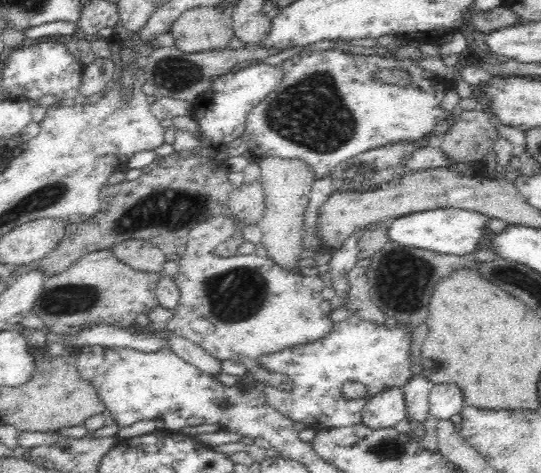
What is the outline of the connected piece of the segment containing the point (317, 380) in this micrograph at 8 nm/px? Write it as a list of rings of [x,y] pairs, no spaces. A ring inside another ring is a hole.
[[[356,314],[350,316],[341,323],[337,323],[324,339],[319,339],[308,345],[299,345],[275,354],[263,355],[258,361],[257,369],[267,369],[277,374],[279,372],[287,375],[291,380],[293,389],[281,391],[272,385],[261,386],[267,403],[271,404],[279,413],[286,415],[294,422],[303,422],[305,425],[313,424],[313,427],[347,427],[361,423],[362,409],[372,396],[378,395],[381,391],[391,389],[391,387],[401,386],[413,376],[411,372],[411,346],[413,343],[413,333],[404,327],[397,325],[392,329],[385,325],[376,325],[371,321],[365,321]],[[359,382],[367,386],[367,395],[361,399],[344,399],[341,394],[345,383]]]

